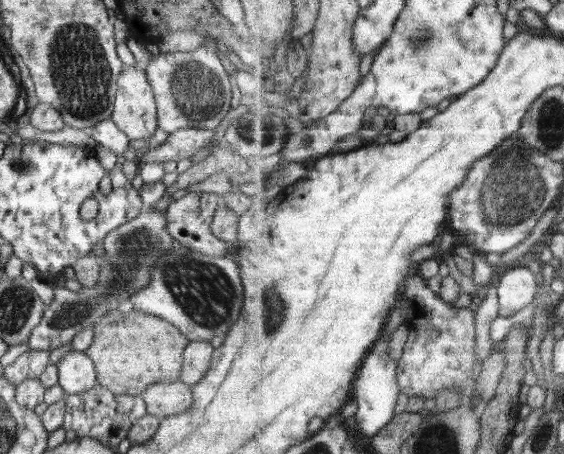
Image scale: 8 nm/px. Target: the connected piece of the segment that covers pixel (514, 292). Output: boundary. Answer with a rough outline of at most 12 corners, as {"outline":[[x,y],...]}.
{"outline":[[527,266],[503,274],[501,317],[515,316],[539,296]]}

